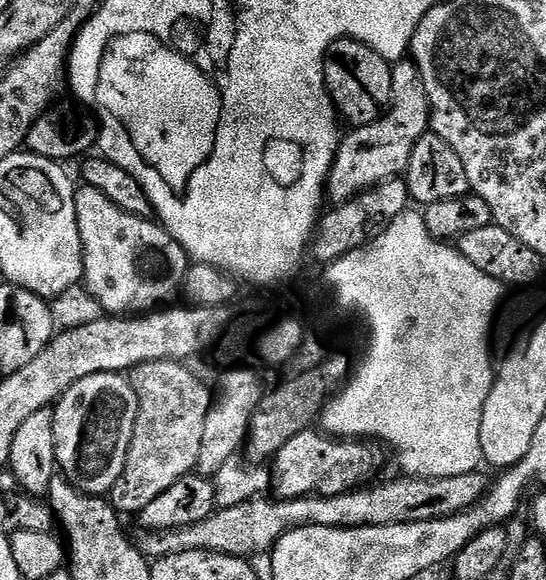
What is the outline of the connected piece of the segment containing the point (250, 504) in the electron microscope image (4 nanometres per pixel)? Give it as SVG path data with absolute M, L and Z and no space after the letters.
M484 471L450 475L449 477L405 477L396 475L393 481L381 485L353 489L350 493L333 497L299 497L282 501L261 495L255 500L240 503L229 509L217 508L212 516L193 525L177 529L148 531L138 541L145 557L159 559L182 555L182 551L210 551L231 557L251 558L253 554L267 553L287 532L294 528L321 525L332 528L362 528L367 525L419 523L422 520L446 519L465 513L469 507L484 500L490 488L490 477Z

